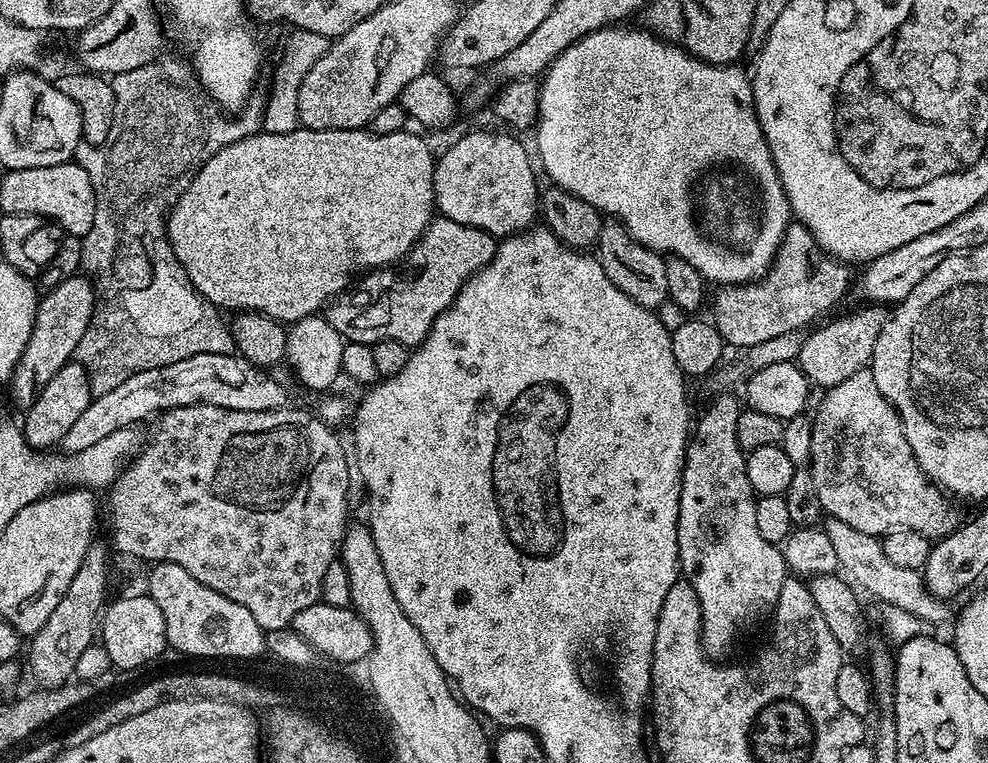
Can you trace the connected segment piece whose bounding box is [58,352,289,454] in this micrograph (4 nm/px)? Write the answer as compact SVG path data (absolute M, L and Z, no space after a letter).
M232 352L194 354L182 362L170 362L170 366L135 372L126 378L126 382L114 386L114 390L92 399L74 426L66 430L58 445L59 451L75 454L78 450L86 450L94 446L94 442L102 442L102 438L114 434L114 430L139 425L139 420L169 412L171 408L209 404L226 410L272 412L285 407L289 403L287 394L278 381L268 376L271 375L265 369L257 368L243 356Z

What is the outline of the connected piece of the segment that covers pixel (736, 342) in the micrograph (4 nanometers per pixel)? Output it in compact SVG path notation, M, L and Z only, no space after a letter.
M789 223L788 231L784 233L784 239L780 242L780 249L772 259L772 267L765 276L750 284L729 284L715 289L716 305L712 308L712 316L710 315L711 323L715 324L725 345L732 347L733 344L736 350L758 346L758 342L770 342L770 338L778 338L781 334L800 332L815 325L820 320L819 316L826 315L847 294L848 288L850 292L850 285L854 280L852 272L853 269L849 265L822 251L816 244L816 239L804 229L803 224Z

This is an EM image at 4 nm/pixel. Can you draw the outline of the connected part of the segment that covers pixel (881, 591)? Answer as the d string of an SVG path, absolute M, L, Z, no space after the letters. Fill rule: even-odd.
M825 519L822 529L834 546L837 554L839 571L843 573L849 584L855 586L861 593L869 592L876 600L881 600L881 605L898 610L906 610L906 614L914 614L925 625L944 624L953 619L949 601L940 600L924 584L924 577L917 570L906 570L886 558L886 550L880 545L881 537L867 536L854 526L846 526L846 522ZM864 591L864 592L863 592Z

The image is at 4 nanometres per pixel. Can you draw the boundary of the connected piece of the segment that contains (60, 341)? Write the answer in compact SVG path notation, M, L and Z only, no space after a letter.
M84 274L66 278L39 297L30 338L26 342L26 348L20 352L11 380L6 384L14 403L21 406L31 404L36 399L40 385L50 382L50 378L54 378L54 374L58 374L62 366L70 363L76 355L78 342L82 342L82 334L86 334L86 326L90 326L90 318L95 312L96 290L91 279Z

